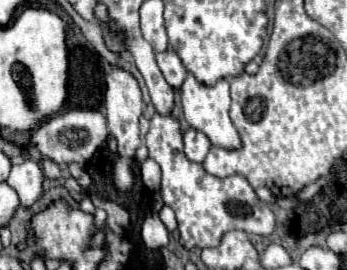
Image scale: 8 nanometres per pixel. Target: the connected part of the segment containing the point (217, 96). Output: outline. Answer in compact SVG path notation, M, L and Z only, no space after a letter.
M189 73L185 83L181 85L181 103L183 103L183 113L185 113L187 123L193 129L205 133L209 137L211 145L221 147L221 149L241 149L239 133L229 119L231 97L229 97L229 83L225 79L217 81L217 85L213 85L213 87L205 87L205 85L197 83L195 77Z

